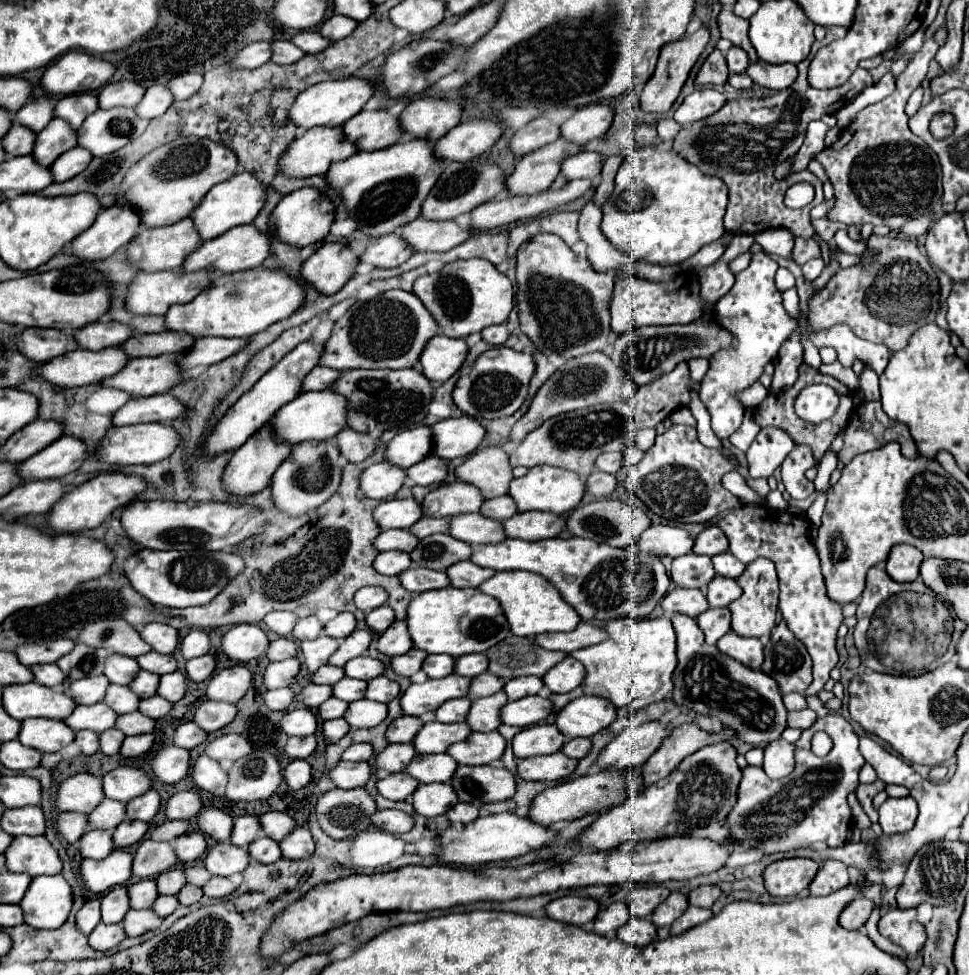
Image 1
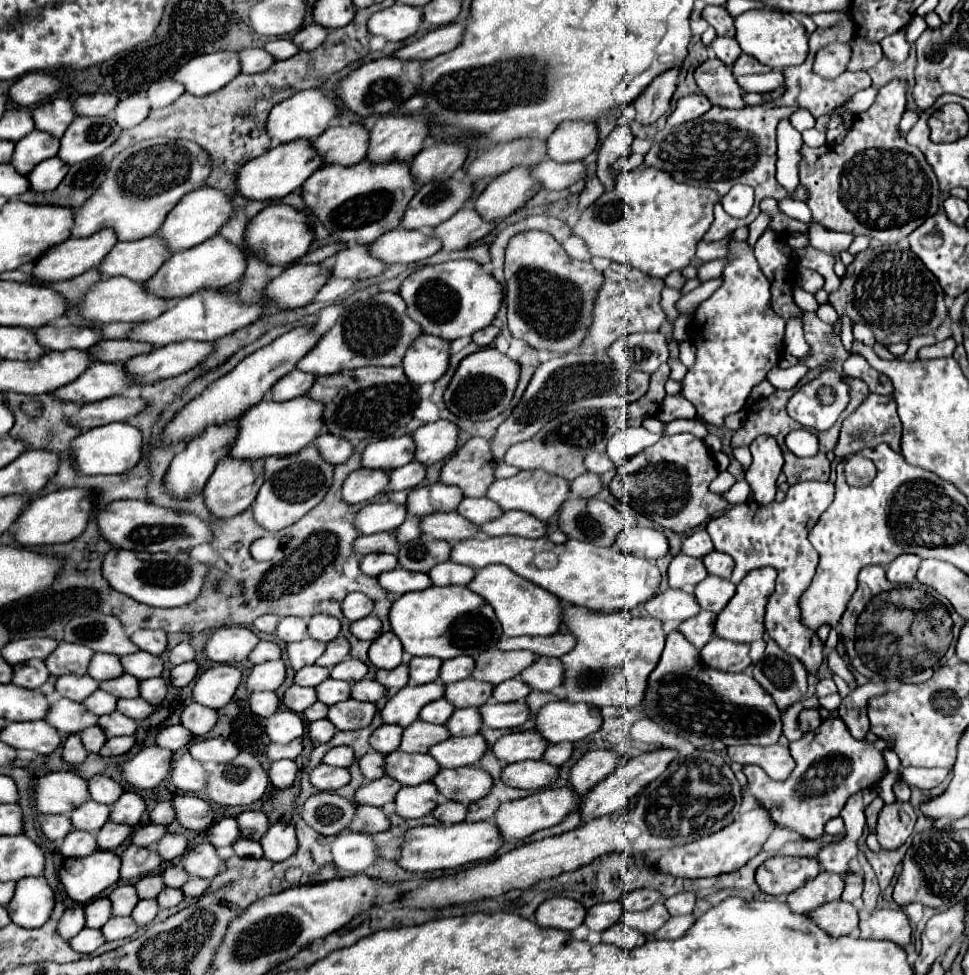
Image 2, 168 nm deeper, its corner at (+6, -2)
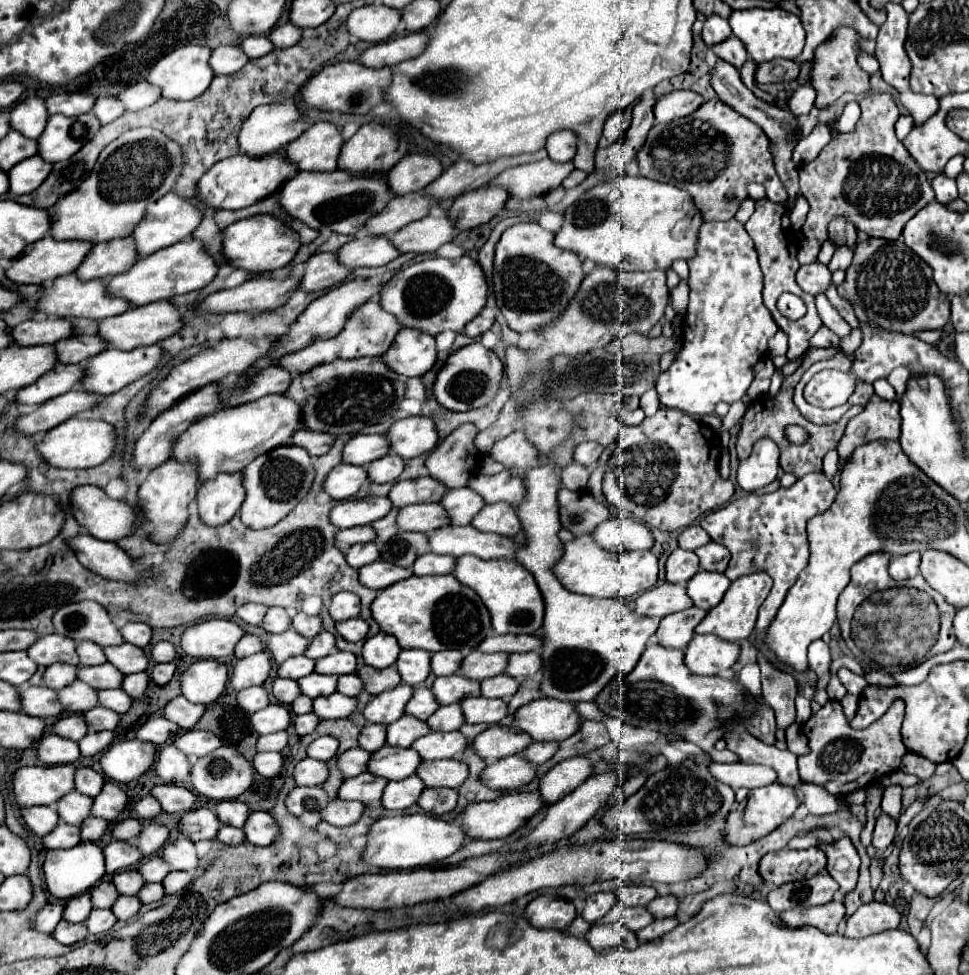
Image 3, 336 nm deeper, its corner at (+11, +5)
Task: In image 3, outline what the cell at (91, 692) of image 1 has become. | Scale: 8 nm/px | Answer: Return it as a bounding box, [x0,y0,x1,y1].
[44,663,78,691]

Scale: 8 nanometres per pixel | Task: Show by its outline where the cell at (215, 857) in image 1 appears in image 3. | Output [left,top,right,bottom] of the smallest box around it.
[160,837,198,871]

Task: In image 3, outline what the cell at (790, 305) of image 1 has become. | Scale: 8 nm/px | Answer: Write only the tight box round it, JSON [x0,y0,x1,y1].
[768,331,788,357]

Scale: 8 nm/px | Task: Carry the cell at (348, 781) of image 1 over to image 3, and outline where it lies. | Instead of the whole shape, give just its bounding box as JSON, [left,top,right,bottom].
[294,759,328,785]

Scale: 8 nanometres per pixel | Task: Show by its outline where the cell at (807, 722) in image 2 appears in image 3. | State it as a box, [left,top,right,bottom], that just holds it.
[807,639,831,689]

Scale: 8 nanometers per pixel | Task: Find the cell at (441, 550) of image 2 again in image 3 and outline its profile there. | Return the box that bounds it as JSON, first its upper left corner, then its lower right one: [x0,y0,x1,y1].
[380,533,428,567]

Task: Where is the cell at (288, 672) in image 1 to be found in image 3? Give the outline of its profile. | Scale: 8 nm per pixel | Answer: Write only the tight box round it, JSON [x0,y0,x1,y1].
[232,651,270,691]

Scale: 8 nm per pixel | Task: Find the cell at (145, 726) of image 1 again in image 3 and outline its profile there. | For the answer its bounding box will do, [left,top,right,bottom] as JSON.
[84,707,120,731]

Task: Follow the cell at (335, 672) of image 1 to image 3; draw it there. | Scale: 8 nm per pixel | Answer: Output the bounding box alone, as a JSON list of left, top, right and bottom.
[278,655,314,679]

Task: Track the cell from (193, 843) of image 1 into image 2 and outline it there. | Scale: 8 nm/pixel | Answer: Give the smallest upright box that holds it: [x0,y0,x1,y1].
[155,834,187,862]

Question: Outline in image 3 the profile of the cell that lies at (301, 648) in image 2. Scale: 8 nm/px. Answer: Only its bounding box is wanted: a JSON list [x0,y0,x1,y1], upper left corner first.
[266,629,308,665]

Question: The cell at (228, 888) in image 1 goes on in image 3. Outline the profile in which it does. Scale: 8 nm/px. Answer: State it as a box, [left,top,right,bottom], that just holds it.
[162,871,192,893]

